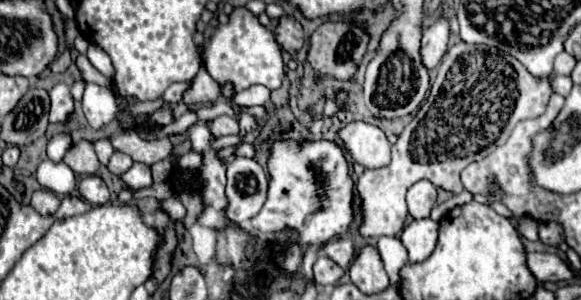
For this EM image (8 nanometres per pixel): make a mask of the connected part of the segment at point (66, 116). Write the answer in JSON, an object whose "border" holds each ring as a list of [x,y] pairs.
{"border":[[[56,84],[50,90],[52,108],[50,108],[50,122],[52,124],[68,124],[74,118],[74,100],[70,88],[66,84]]]}

